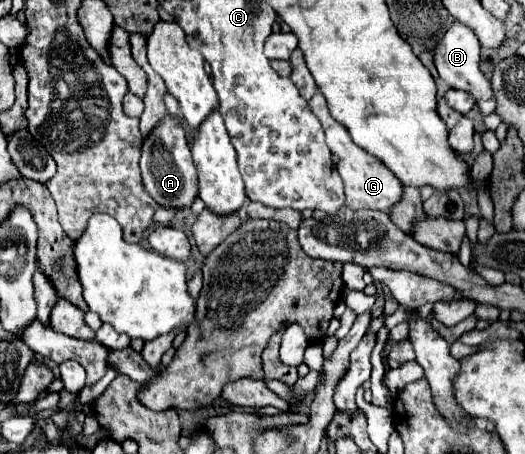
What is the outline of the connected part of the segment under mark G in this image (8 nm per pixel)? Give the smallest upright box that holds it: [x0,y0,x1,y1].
[308,93,402,211]

